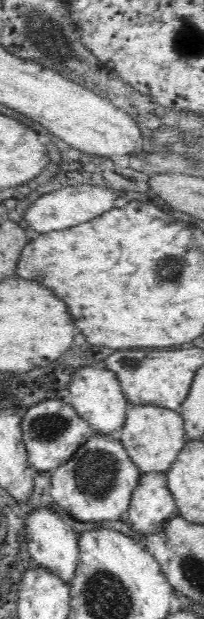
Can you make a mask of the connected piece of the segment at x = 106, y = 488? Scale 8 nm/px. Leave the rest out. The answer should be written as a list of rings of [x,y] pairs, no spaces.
[[[92,434],[88,442],[84,442],[66,464],[53,470],[50,494],[55,506],[65,510],[78,522],[114,522],[114,520],[125,518],[128,506],[130,506],[130,498],[141,476],[141,470],[132,462],[119,436]]]

